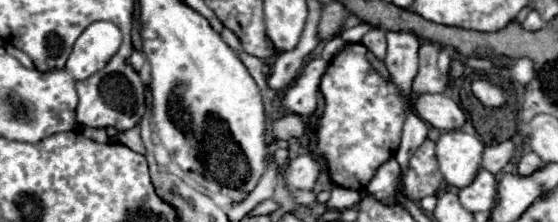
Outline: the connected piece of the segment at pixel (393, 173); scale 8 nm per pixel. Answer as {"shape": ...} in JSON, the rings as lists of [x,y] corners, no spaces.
{"shape":[[[392,156],[388,162],[384,162],[378,172],[374,174],[374,178],[370,180],[370,184],[366,186],[368,192],[376,198],[376,200],[386,200],[390,204],[396,202],[396,190],[400,190],[398,180],[400,178],[400,164],[396,162],[396,158]]]}

